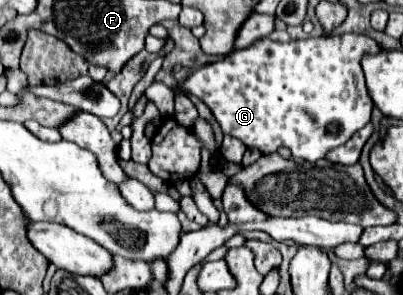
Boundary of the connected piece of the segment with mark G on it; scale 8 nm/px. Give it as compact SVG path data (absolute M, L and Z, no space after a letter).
M343 33L327 35L317 39L299 41L271 41L261 39L247 49L233 51L225 59L201 67L189 79L185 79L179 89L181 93L195 95L207 103L219 121L225 135L243 141L247 147L257 147L261 153L273 153L281 145L289 147L293 157L305 161L323 159L331 149L345 145L361 127L371 119L373 99L369 97L361 59L365 55L377 55L381 45L369 35Z

